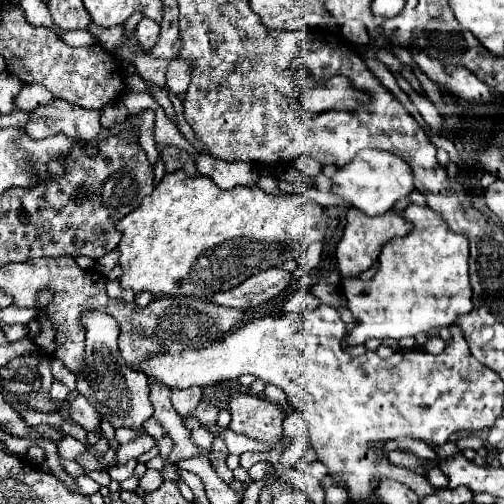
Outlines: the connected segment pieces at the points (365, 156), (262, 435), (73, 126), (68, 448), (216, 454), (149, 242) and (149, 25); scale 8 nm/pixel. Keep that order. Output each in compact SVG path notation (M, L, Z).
M377 149L359 151L349 165L337 169L337 173L331 177L331 183L333 183L331 191L335 195L339 195L345 203L357 207L369 217L377 217L391 211L395 201L407 197L415 189L413 171L409 169L409 165L389 151L377 151Z
M247 393L233 395L229 401L229 413L233 417L229 429L233 429L235 433L269 445L279 443L283 437L281 425L285 419L285 411L265 397Z
M55 99L49 105L41 105L29 113L25 131L33 139L43 139L55 133L65 133L69 137L93 139L101 131L99 111L89 111L83 107L73 107L63 99Z
M65 435L63 441L59 443L59 455L65 457L65 459L75 459L83 451L87 451L85 445L81 441L77 441L75 437L71 437L71 435Z
M215 439L213 441L213 445L211 445L211 465L215 467L215 473L221 477L221 479L225 479L225 483L231 483L235 477L233 477L233 473L227 469L227 465L225 465L225 459L227 459L227 447L225 447L225 443L223 443L223 439Z
M183 171L167 173L155 191L117 223L117 229L123 233L117 249L121 253L121 285L125 289L135 293L149 291L155 297L191 295L199 299L207 299L219 291L229 291L257 271L281 267L291 259L293 251L305 251L301 243L311 229L321 229L325 235L331 235L329 219L321 213L317 203L311 203L301 193L273 195L261 191L259 187L245 185L223 191L209 177L187 177Z
M143 17L141 23L137 25L135 37L137 37L137 41L143 45L143 49L155 47L155 45L157 45L157 39L159 39L159 23L155 23L153 19Z

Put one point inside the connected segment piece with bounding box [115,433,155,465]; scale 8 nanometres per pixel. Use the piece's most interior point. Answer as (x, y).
(132, 450)

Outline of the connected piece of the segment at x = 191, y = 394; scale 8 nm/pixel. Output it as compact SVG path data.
M189 387L189 389L171 389L171 403L175 411L187 419L191 417L191 411L197 407L201 401L201 389L199 387Z

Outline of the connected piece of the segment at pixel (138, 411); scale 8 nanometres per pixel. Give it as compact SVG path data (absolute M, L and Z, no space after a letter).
M89 311L83 315L85 325L85 363L75 373L77 377L77 391L87 397L87 401L97 409L97 413L109 423L129 429L141 429L143 423L153 417L153 405L149 401L149 383L147 375L141 371L135 371L127 367L125 359L121 357L117 349L117 337L119 327L117 321L111 319L111 315L101 315L97 311Z

